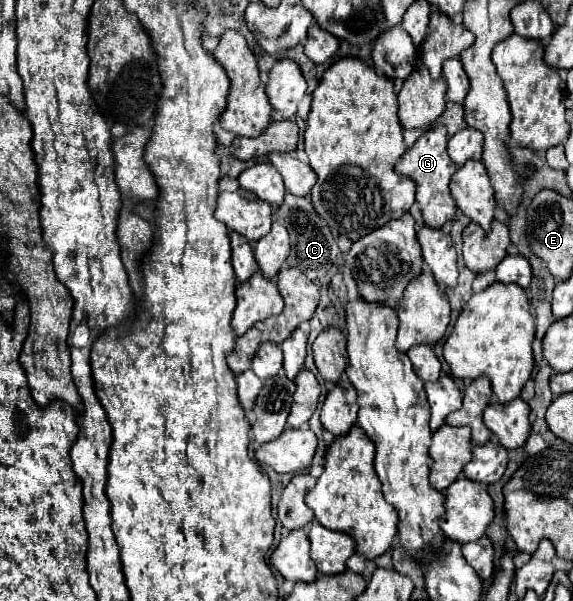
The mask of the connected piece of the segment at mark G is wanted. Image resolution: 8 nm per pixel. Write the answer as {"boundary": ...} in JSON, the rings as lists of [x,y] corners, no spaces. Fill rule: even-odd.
{"boundary":[[[432,126],[426,130],[426,134],[422,138],[416,140],[416,144],[412,148],[406,150],[402,160],[396,164],[396,172],[400,176],[414,180],[414,184],[416,184],[416,202],[420,204],[422,220],[424,220],[426,228],[442,228],[448,220],[454,220],[456,210],[458,210],[456,200],[450,192],[450,178],[456,172],[456,164],[450,160],[448,152],[446,152],[446,144],[448,144],[446,130],[442,126],[440,128]]]}

